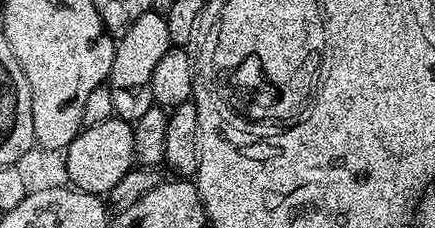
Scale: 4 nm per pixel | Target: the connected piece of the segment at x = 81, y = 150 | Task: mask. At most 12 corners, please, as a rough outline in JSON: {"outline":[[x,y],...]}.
{"outline":[[132,126],[81,129],[62,166],[75,189],[104,196],[136,161]]}

